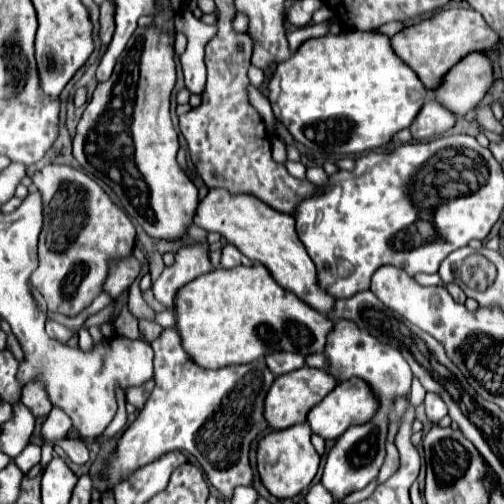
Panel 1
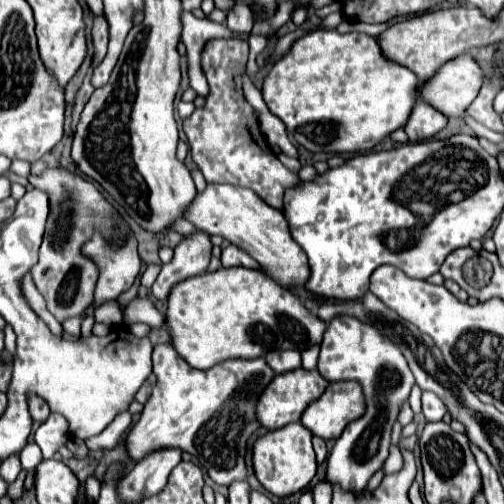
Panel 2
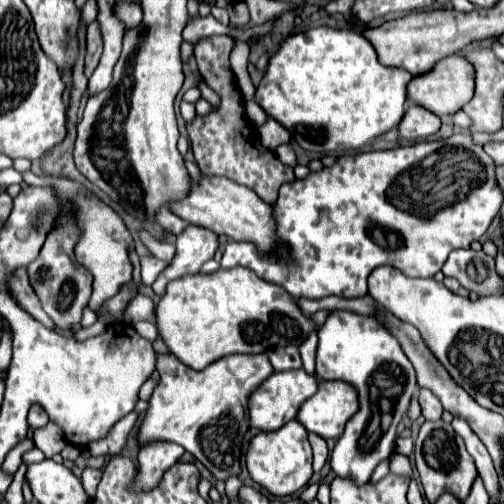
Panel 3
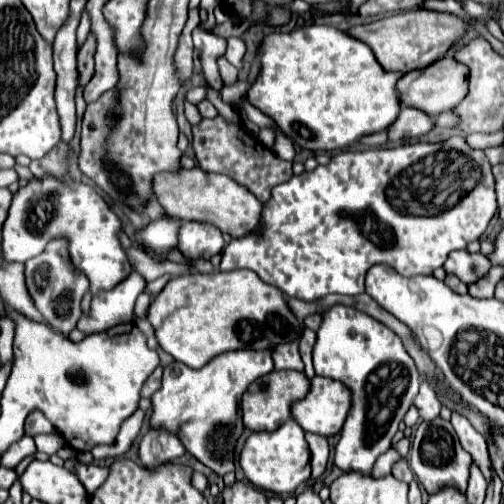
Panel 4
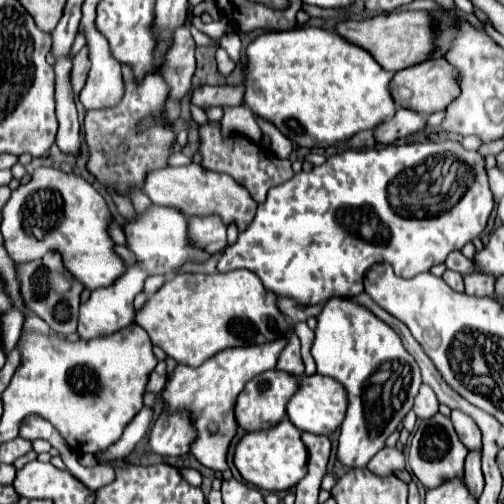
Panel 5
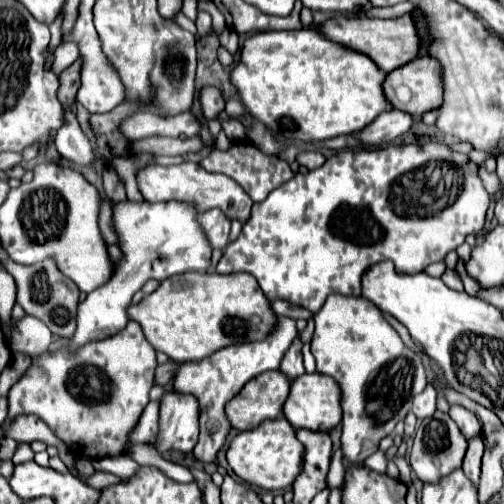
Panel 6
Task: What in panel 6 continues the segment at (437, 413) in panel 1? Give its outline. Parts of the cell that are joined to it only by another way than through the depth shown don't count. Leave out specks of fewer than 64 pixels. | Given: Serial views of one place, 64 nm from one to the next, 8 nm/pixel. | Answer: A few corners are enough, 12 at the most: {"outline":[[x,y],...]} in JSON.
{"outline":[[432,384],[414,398],[416,418],[436,412],[436,390]]}

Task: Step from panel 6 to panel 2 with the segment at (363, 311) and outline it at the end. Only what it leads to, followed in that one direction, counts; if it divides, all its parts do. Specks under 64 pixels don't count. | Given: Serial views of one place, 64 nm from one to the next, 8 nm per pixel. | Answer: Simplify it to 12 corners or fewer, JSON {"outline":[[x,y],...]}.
{"outline":[[334,316],[318,372],[356,380],[366,412],[328,456],[328,482],[364,490],[414,386],[404,354]]}

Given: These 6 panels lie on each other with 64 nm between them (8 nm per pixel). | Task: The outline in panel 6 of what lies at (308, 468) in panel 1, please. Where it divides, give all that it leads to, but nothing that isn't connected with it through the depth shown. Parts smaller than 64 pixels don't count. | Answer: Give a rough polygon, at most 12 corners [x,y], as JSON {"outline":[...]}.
{"outline":[[284,416],[240,432],[226,452],[234,474],[286,490],[304,446]]}

